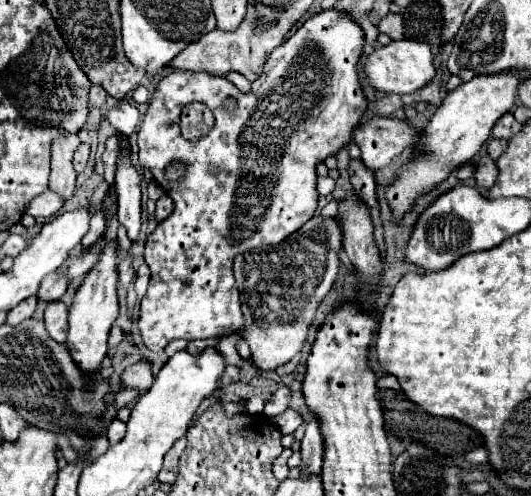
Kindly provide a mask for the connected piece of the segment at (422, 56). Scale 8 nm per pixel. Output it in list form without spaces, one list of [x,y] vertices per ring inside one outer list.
[[[419,40],[391,42],[387,46],[373,50],[365,62],[365,72],[377,90],[393,92],[393,94],[401,94],[401,96],[413,94],[413,92],[425,88],[437,76],[437,70],[433,64],[433,54],[431,54],[431,44],[419,42]]]

